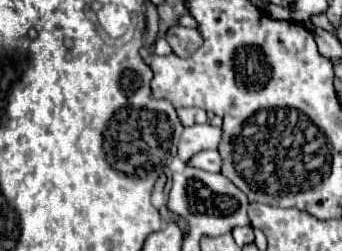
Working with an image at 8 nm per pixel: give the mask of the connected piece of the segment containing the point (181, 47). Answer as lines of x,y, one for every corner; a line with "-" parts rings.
171,26
165,34
165,40
169,42
171,50
179,56
191,56
191,52
199,48
199,32
195,32
193,28

